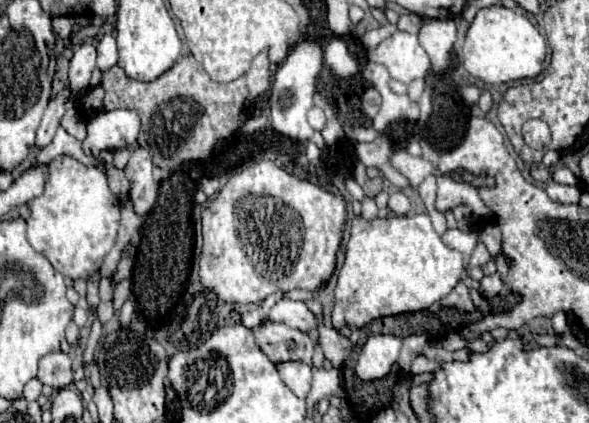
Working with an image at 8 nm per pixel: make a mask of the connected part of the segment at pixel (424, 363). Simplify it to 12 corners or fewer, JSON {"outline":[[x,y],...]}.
{"outline":[[417,356],[411,364],[413,374],[437,372],[441,362]]}

